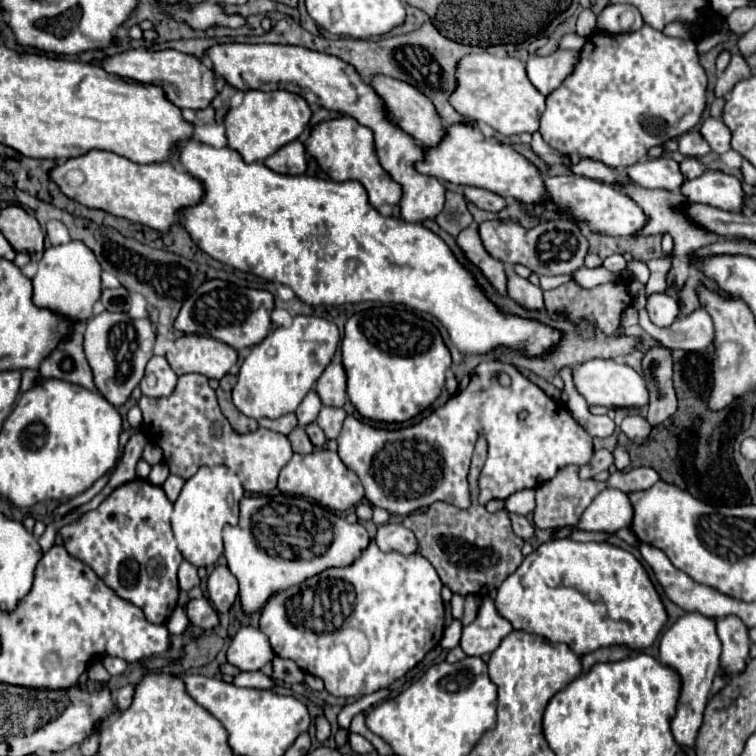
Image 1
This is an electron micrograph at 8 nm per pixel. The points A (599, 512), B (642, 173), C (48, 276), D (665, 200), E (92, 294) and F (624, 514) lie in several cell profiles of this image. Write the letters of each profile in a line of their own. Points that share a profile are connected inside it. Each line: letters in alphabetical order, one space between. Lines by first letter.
A F
B
C E
D

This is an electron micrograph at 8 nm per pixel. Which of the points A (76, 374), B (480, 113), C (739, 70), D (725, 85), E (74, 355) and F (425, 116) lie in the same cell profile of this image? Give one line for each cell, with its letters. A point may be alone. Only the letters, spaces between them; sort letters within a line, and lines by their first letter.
A E
B
C D
F

